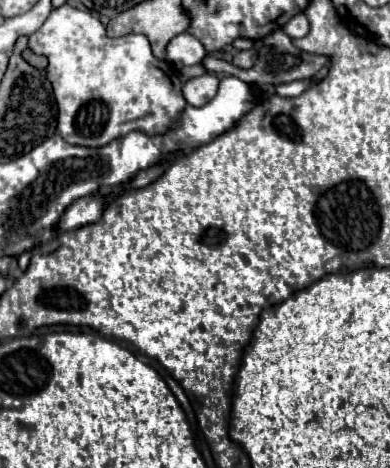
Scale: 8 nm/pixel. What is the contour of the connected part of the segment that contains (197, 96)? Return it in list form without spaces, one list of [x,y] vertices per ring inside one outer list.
[[[209,72],[203,76],[191,78],[182,88],[186,101],[195,107],[201,107],[203,102],[209,102],[215,96],[215,88],[219,86],[219,82],[213,82],[213,80],[217,80],[217,76]]]

